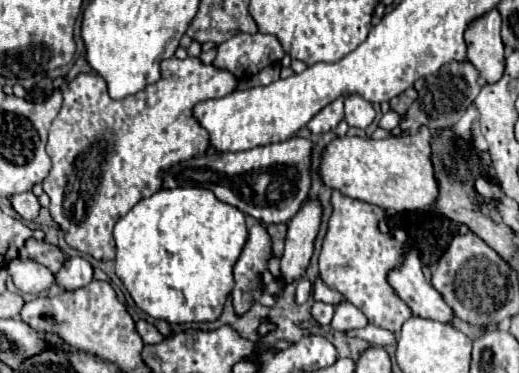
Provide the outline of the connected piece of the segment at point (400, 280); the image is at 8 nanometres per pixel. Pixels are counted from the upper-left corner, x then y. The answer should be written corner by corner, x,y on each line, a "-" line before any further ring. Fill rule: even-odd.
414,250
406,254
406,262
402,268
390,272
390,284
396,294
412,308
414,316
438,320
438,322
452,322
454,312
444,302
440,292
436,292
424,278
420,270
420,258

